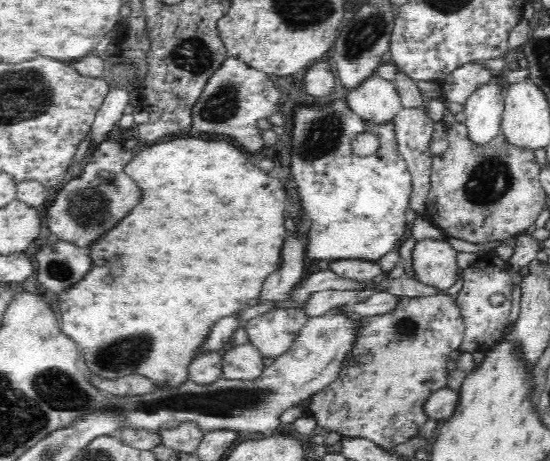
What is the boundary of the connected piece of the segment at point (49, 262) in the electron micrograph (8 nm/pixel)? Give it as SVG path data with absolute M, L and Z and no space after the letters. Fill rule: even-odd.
M65 241L49 242L36 253L37 281L49 291L63 292L81 281L92 266L90 248Z

